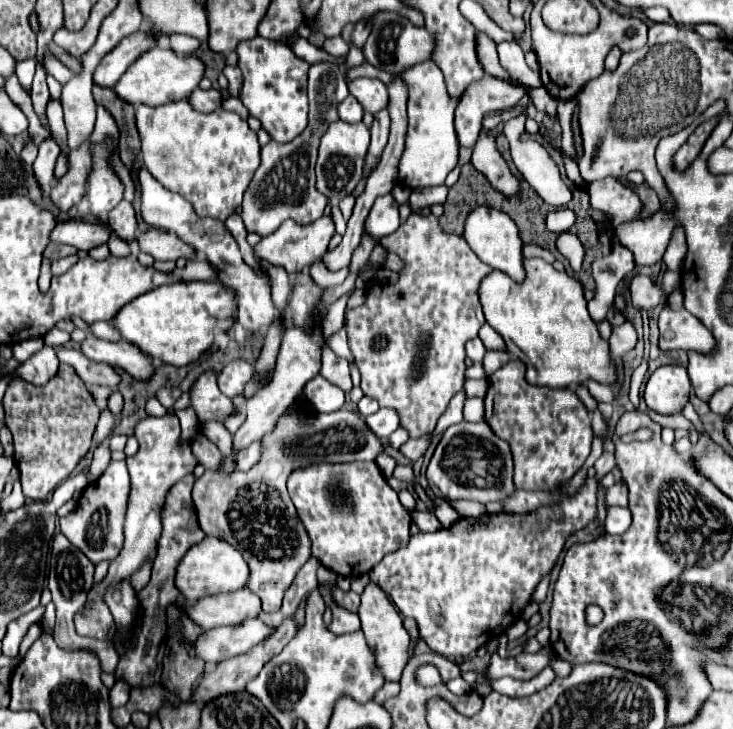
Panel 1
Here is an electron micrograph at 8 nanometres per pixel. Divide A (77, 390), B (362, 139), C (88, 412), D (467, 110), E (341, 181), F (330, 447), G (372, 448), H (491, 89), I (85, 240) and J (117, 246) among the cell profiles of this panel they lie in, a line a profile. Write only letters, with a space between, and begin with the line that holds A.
A C
B E
D H
F G
I
J

